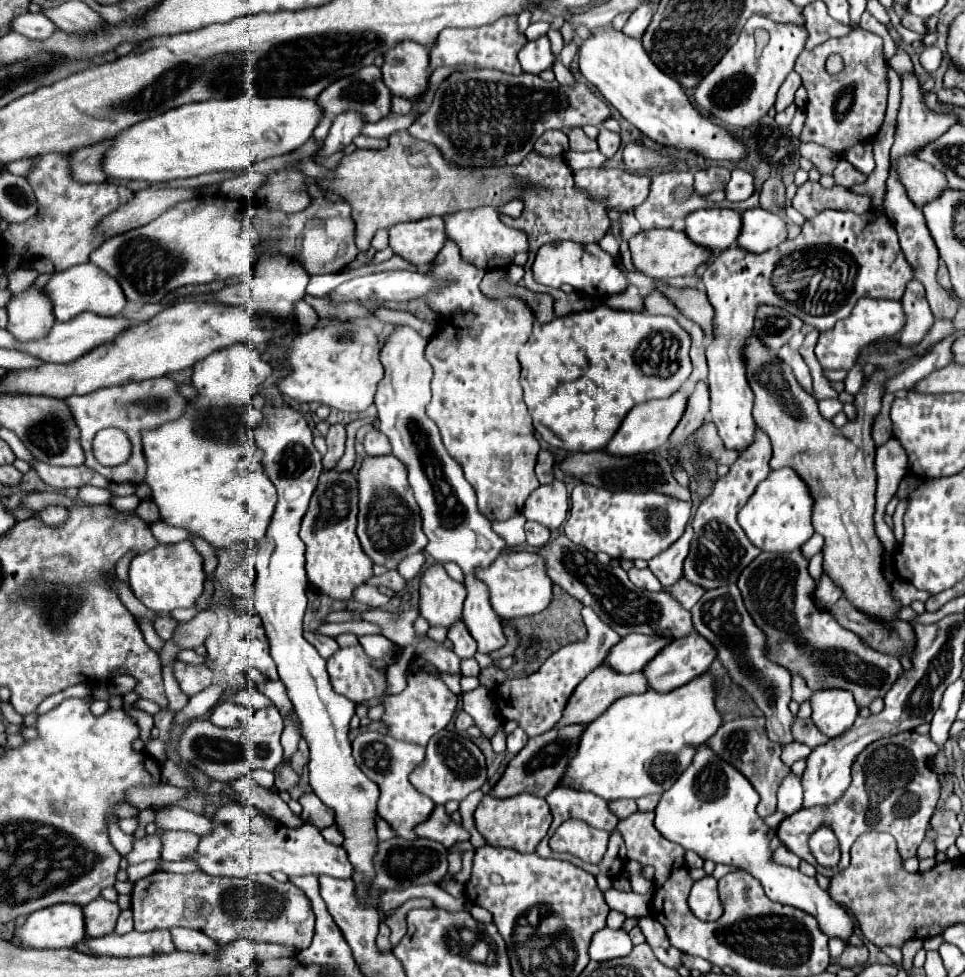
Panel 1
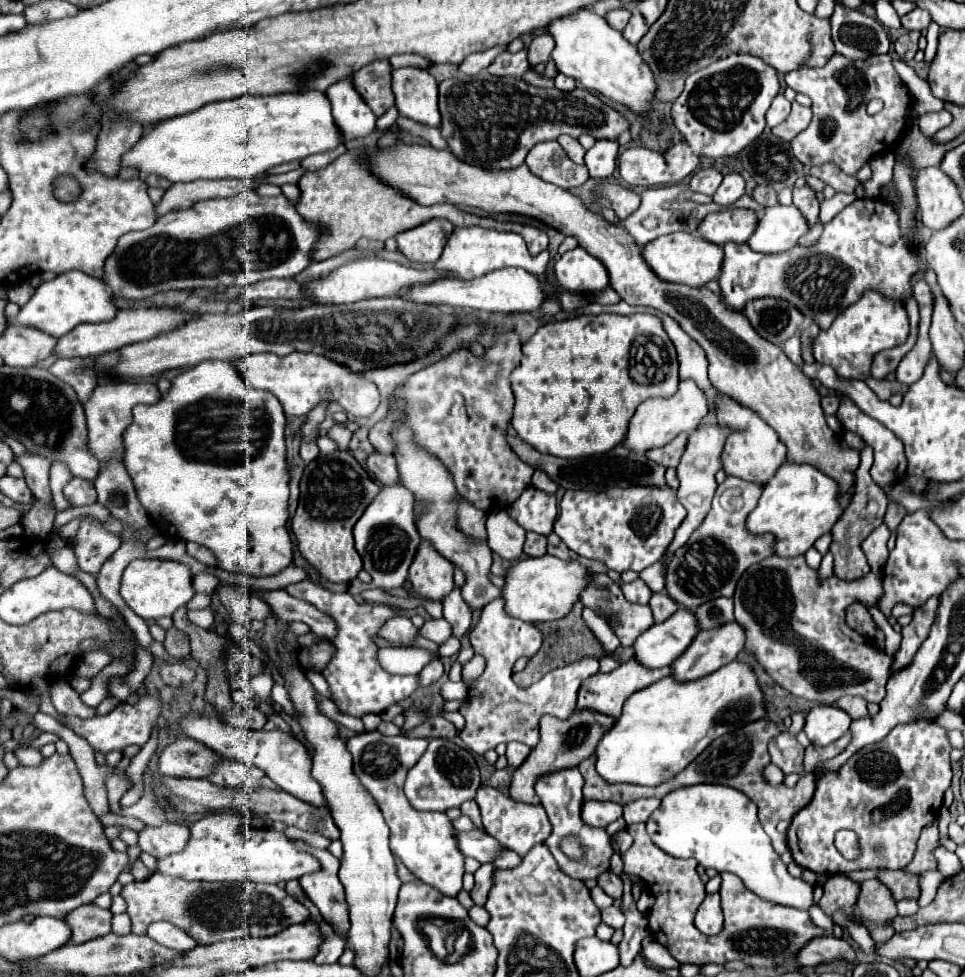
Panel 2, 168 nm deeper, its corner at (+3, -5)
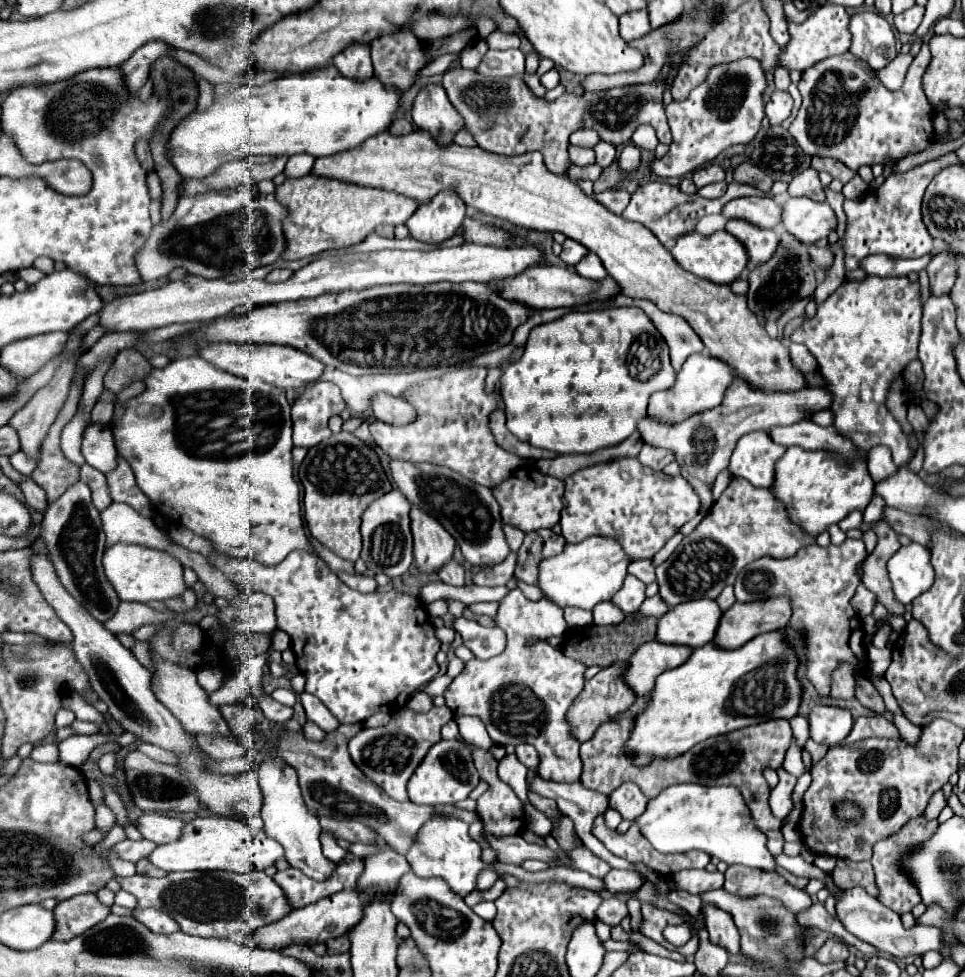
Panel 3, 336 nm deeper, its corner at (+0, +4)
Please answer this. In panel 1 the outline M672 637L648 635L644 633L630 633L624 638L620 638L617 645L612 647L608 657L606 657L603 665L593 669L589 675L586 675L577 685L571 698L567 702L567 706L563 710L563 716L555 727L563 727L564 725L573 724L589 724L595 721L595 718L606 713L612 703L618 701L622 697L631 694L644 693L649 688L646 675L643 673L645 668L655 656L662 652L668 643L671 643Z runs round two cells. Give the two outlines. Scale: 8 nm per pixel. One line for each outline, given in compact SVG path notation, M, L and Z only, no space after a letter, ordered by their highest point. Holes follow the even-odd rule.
M630 633L612 647L604 664L621 673L642 671L671 640L669 636Z
M603 664L599 668L593 669L589 675L586 675L577 685L571 698L567 702L567 706L563 710L563 716L560 721L555 724L555 727L563 727L564 725L573 724L589 724L595 721L595 718L606 713L612 703L618 701L622 697L631 694L644 693L649 688L648 680L643 671L635 673L621 673L612 669L610 665Z

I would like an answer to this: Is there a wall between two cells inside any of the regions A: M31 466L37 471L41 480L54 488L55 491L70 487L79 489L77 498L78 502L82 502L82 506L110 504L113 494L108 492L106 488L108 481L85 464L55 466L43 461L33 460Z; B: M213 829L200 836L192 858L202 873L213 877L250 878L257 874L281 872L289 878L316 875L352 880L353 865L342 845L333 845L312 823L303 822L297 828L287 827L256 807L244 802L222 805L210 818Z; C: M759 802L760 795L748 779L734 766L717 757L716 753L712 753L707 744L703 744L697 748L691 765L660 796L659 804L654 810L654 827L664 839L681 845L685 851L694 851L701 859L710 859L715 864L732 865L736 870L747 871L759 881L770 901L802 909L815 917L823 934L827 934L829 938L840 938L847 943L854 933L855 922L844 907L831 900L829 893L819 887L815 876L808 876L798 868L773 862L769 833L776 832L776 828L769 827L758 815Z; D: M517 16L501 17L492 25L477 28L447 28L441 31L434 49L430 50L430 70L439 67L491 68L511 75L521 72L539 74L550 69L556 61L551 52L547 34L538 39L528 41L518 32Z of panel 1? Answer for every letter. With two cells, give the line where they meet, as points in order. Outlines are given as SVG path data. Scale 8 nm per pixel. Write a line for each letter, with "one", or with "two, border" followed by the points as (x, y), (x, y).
A: two, border (78, 488), (83, 485), (105, 488)
B: one
C: one
D: two, border (527, 39), (517, 52), (517, 60), (522, 71)

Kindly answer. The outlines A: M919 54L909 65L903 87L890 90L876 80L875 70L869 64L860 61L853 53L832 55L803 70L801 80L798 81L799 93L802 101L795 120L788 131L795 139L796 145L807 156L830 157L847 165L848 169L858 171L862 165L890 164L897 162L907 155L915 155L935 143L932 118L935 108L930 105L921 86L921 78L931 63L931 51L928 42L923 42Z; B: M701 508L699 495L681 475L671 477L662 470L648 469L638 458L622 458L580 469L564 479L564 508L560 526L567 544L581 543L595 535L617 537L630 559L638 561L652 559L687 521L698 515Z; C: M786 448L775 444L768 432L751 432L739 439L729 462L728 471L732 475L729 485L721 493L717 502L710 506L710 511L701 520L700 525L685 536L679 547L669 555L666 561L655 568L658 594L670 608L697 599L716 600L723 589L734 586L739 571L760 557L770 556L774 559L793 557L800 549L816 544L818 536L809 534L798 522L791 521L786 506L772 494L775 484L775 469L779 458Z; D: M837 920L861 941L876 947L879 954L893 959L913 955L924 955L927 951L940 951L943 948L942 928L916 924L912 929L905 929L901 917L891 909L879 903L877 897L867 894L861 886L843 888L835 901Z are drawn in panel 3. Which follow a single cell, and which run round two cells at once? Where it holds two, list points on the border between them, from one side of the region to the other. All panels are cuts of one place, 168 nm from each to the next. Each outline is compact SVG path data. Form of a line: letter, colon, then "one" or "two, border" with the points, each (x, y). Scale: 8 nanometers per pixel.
A: one
B: one
C: two, border (732, 476), (740, 476), (756, 487), (769, 489)
D: one

